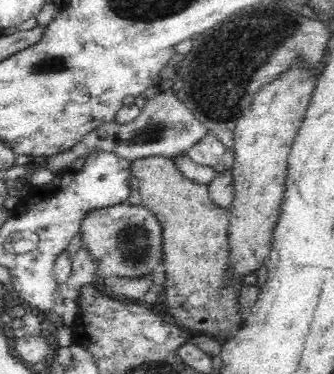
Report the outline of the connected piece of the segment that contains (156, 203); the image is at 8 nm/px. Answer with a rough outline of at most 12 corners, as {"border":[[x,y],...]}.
{"border":[[174,159],[131,161],[163,232],[161,299],[196,334],[242,328],[230,212]]}

